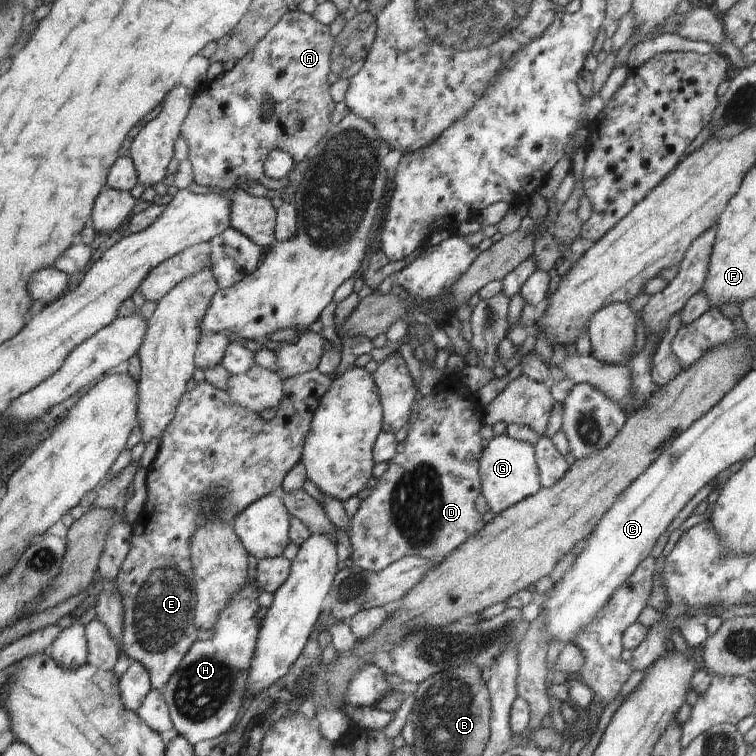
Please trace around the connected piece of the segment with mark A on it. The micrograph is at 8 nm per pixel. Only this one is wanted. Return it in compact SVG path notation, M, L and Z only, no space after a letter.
M300 10L289 11L232 70L201 84L194 93L180 134L188 145L187 160L192 164L194 188L235 191L247 180L256 181L270 190L282 190L290 185L288 177L280 180L268 178L263 166L272 150L290 154L294 165L302 162L332 126L336 104L330 93L328 74L332 71L334 40L330 28L319 24L312 15Z

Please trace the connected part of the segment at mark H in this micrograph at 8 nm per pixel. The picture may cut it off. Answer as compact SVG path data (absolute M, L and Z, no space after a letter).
M247 582L217 619L212 638L194 642L164 686L162 692L172 726L192 747L198 742L213 740L229 732L236 722L236 714L242 708L248 670L252 666L261 626L261 620L255 616L260 607L257 590L260 591L258 586Z

